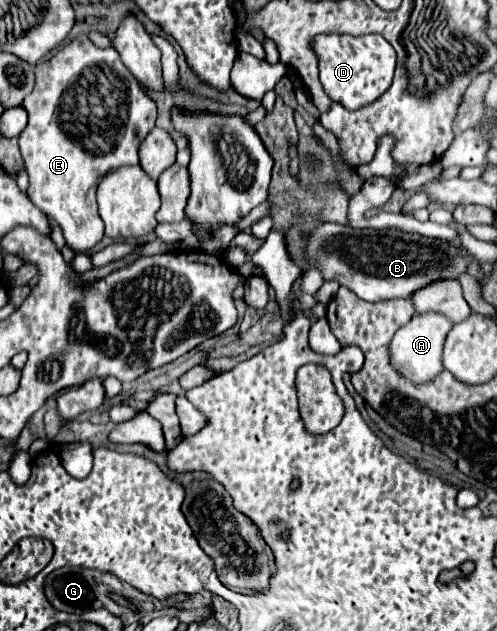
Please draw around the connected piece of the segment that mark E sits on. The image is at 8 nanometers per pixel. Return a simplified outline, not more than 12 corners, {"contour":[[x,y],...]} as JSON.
{"contour":[[85,34],[35,66],[27,196],[67,246],[103,238],[95,190],[139,164],[157,106]]}

